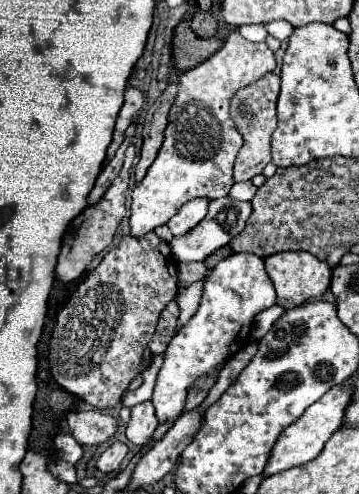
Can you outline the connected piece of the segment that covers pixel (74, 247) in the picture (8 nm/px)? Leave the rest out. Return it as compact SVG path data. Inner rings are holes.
M134 144L128 146L126 150L126 160L124 160L124 168L122 172L118 174L118 178L110 184L110 188L106 190L106 194L102 196L102 200L94 206L88 206L84 208L74 220L72 224L68 226L66 234L64 234L64 242L62 242L62 252L58 256L58 266L56 266L56 278L64 284L68 282L74 282L78 278L82 278L82 274L86 272L86 268L90 266L92 258L102 252L104 248L110 246L114 234L116 234L116 228L120 224L120 220L124 218L126 214L126 208L124 208L124 192L128 188L128 178L130 178L130 166L132 166L132 160L136 156L136 148Z

